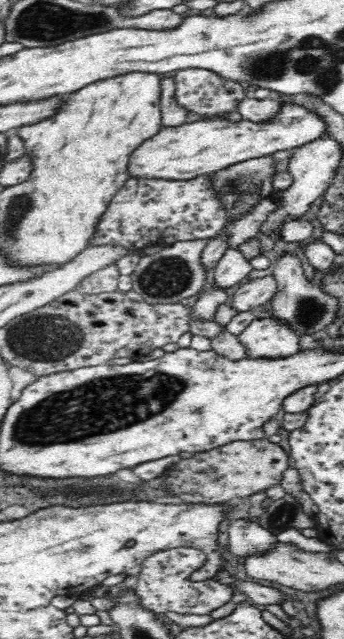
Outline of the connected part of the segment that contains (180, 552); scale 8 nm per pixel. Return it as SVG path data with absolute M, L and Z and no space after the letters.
M180 546L161 550L145 558L137 574L138 582L134 588L140 596L142 605L146 605L154 612L163 612L163 615L174 612L174 614L208 616L222 608L224 604L228 604L234 598L235 588L232 587L232 583L224 583L216 577L201 581L190 580L192 572L206 562L206 557L203 550Z

